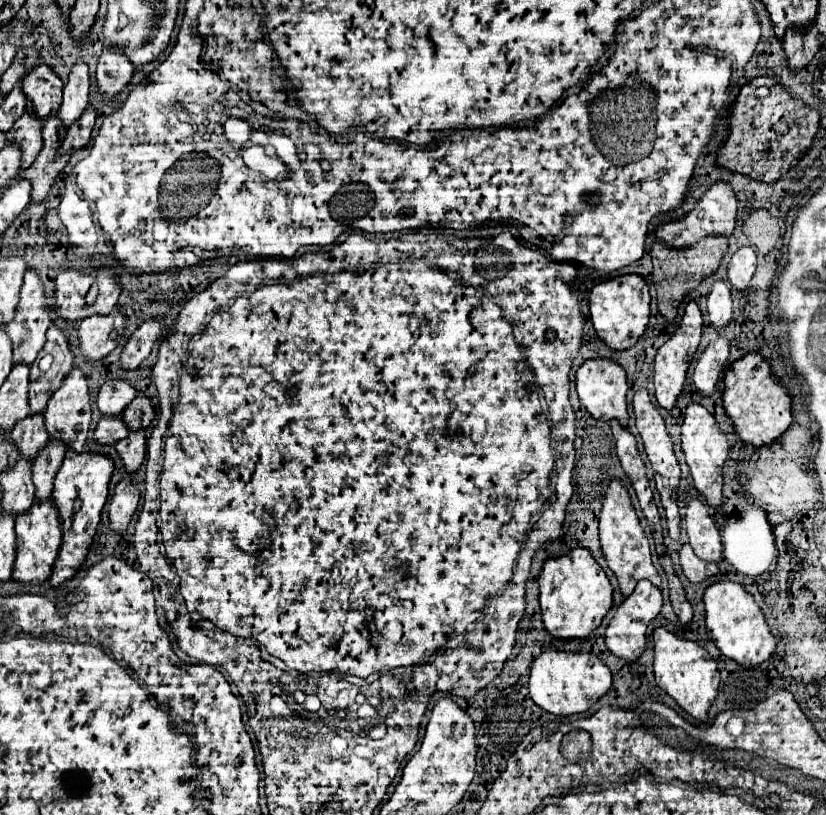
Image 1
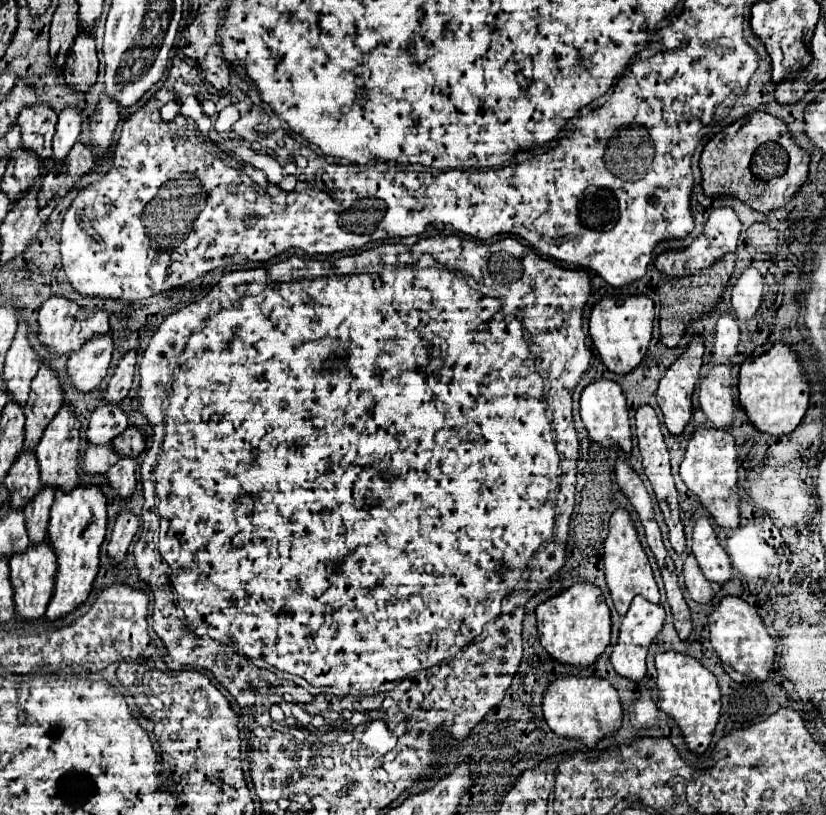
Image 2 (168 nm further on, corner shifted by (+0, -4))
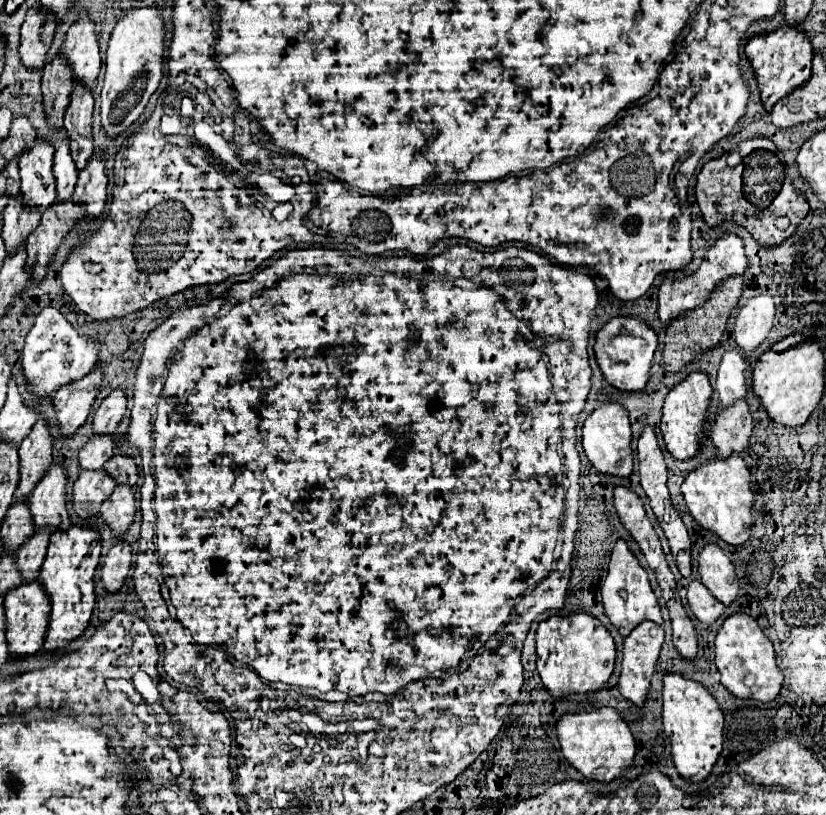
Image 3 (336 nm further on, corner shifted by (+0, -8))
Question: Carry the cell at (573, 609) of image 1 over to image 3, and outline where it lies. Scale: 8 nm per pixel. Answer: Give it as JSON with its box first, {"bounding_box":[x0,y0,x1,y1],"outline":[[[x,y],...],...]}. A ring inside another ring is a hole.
{"bounding_box":[537,613,615,697],"outline":[[[587,613],[549,617],[537,629],[537,673],[545,689],[555,697],[601,691],[615,667],[615,643],[599,619]]]}

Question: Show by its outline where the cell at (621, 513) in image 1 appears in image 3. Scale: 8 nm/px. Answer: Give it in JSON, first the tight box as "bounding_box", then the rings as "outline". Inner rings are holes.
{"bounding_box":[601,541,663,637],"outline":[[[617,541],[615,549],[611,553],[609,575],[607,575],[607,579],[605,579],[603,587],[601,587],[601,593],[603,593],[605,615],[617,627],[621,637],[627,637],[641,621],[653,621],[653,623],[659,623],[659,625],[663,623],[657,597],[655,597],[655,593],[653,593],[653,589],[649,585],[647,571],[639,565],[639,561],[629,551],[625,541]]]}

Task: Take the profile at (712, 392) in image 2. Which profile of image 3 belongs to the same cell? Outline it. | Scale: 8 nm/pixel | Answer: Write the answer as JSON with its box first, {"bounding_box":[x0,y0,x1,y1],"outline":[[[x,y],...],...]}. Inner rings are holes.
{"bounding_box":[711,401,753,457],"outline":[[[739,401],[731,409],[721,409],[717,421],[713,421],[711,437],[719,451],[719,457],[729,457],[731,453],[743,453],[749,447],[753,435],[753,419],[747,403]]]}

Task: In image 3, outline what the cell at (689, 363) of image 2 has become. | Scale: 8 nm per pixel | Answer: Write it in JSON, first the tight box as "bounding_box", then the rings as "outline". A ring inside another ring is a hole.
{"bounding_box":[661,373,713,461],"outline":[[[691,373],[687,381],[673,387],[665,399],[663,407],[663,419],[661,419],[661,433],[665,441],[665,449],[679,461],[691,459],[699,453],[701,445],[697,437],[703,433],[703,425],[707,421],[707,407],[711,401],[713,387],[709,383],[709,377],[705,373]]]}

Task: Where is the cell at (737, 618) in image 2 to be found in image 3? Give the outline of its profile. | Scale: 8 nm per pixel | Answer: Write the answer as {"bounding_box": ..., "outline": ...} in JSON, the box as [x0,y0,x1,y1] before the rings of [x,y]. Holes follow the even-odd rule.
{"bounding_box":[715,613,783,701],"outline":[[[735,613],[725,619],[715,639],[715,665],[721,673],[725,689],[739,699],[773,701],[783,687],[783,673],[775,663],[773,643],[765,637],[761,627],[745,613]]]}

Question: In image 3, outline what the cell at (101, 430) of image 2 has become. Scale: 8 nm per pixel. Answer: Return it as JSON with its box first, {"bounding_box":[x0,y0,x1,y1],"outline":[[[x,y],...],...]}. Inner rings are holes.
{"bounding_box":[79,435,113,471],"outline":[[[93,435],[91,441],[79,451],[79,465],[81,469],[99,471],[103,469],[105,461],[113,457],[113,437],[105,435]]]}

